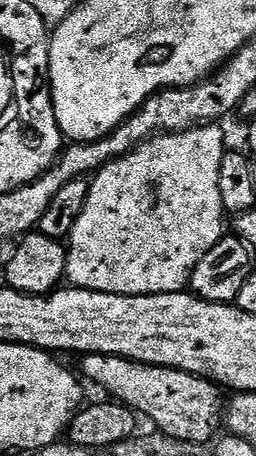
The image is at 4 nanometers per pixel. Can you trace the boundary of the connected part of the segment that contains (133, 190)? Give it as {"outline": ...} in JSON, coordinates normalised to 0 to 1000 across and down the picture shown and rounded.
{"outline":[[[859,270],[793,272],[762,281],[734,281],[723,289],[648,289],[586,298],[539,325],[438,351],[395,368],[348,395],[340,443],[324,452],[324,469],[285,498],[285,511],[262,522],[254,555],[254,603],[266,621],[289,632],[336,632],[359,640],[414,640],[418,645],[480,645],[484,649],[602,649],[641,640],[703,640],[738,632],[738,614],[754,607],[762,583],[824,539],[840,539],[883,515],[879,480],[887,467],[871,452],[871,434],[855,434],[855,355],[871,355],[887,331],[879,289]]]}

